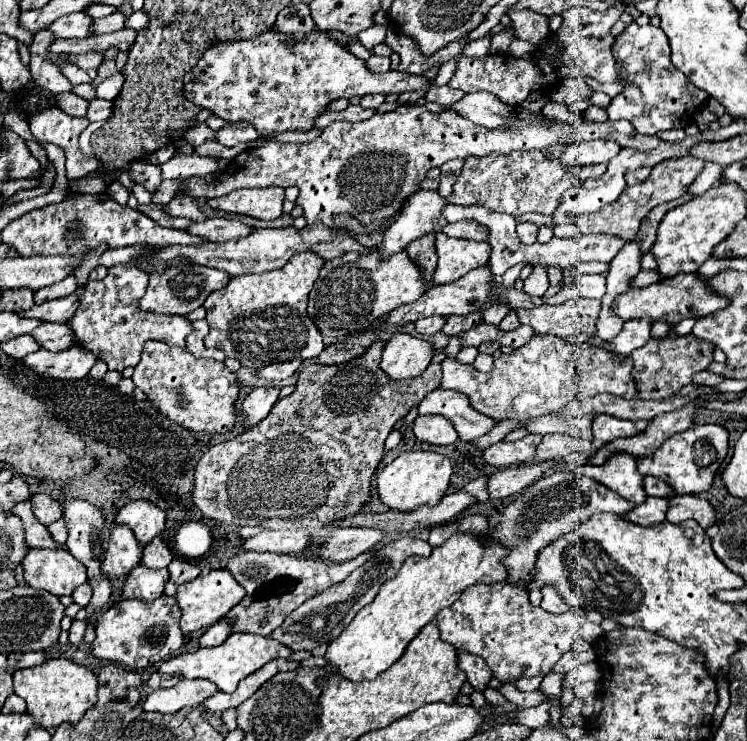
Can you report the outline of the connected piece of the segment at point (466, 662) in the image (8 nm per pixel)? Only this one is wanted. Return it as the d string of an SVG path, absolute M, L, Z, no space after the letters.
M459 651L457 653L457 659L459 659L459 669L465 671L465 675L467 675L467 681L475 689L483 691L487 687L489 679L493 677L493 673L489 671L487 663L481 657L475 657L475 655L467 653L467 651Z

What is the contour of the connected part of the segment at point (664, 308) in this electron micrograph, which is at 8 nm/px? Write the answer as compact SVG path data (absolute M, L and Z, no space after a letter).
M685 273L653 283L645 289L629 289L627 293L615 299L615 315L619 315L623 321L647 317L651 321L663 319L669 325L675 325L687 317L699 319L699 317L713 315L715 311L721 311L721 307L725 307L725 299L713 295L713 291L705 287L705 279L699 279L697 275L685 275Z

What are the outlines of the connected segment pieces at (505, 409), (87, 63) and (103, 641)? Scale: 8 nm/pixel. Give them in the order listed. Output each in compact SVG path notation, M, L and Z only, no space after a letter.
M533 335L533 339L511 355L501 355L489 373L477 371L473 365L445 359L441 363L441 387L455 389L469 397L471 407L493 419L535 419L557 413L577 397L595 397L611 393L623 399L639 397L633 377L633 361L617 359L603 347L569 343L553 335Z
M85 53L85 55L71 55L69 59L73 59L73 63L77 63L81 69L97 69L103 61L101 53Z
M165 593L153 601L123 599L99 615L97 637L91 645L91 651L99 659L121 663L133 671L155 667L181 647L183 633L179 629L179 619L181 609L177 607L175 597L169 597Z

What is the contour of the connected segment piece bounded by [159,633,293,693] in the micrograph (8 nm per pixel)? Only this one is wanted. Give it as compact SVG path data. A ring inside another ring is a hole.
M233 633L229 635L229 639L225 639L225 643L213 647L213 649L197 649L195 653L181 653L179 657L173 657L165 663L161 663L159 671L161 673L183 673L183 677L187 679L209 679L213 683L217 683L217 687L225 693L231 693L237 689L237 683L241 679L245 679L247 675L255 673L259 667L263 667L265 663L283 657L289 659L293 651L289 651L287 645L277 643L271 637L261 637L261 635L253 635L253 633Z

